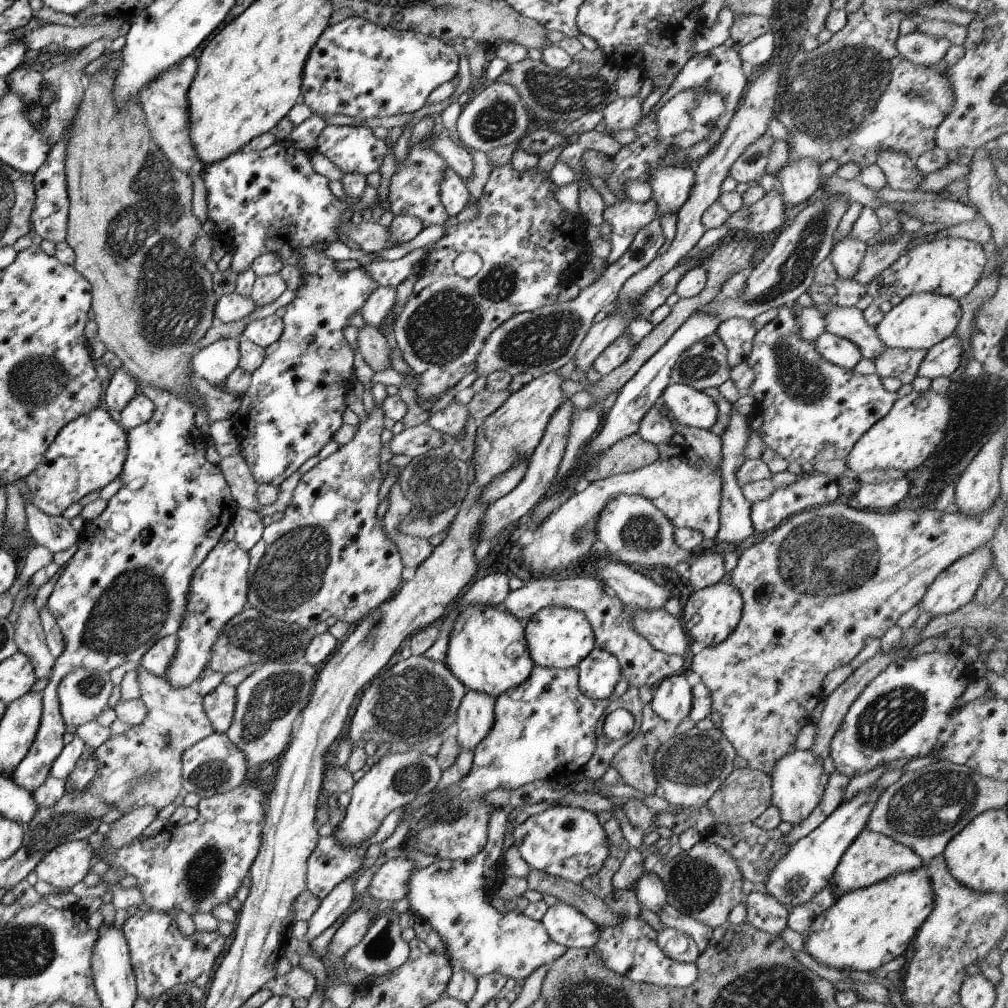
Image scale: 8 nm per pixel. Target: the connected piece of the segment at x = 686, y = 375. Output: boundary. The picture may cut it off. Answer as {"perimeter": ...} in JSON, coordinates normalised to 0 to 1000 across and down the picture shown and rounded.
{"perimeter":[[[707,330],[686,341],[672,354],[665,369],[665,379],[696,388],[713,383],[723,375],[723,370],[719,344]]]}

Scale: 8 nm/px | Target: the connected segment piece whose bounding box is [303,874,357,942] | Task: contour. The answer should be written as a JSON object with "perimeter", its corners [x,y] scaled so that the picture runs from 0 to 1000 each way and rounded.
{"perimeter":[[[350,867],[343,871],[342,873],[336,875],[334,879],[330,879],[328,885],[318,893],[316,901],[309,908],[305,915],[306,925],[303,927],[301,932],[306,935],[314,931],[320,923],[326,921],[342,903],[344,899],[348,897],[350,893],[350,879],[353,871]]]}

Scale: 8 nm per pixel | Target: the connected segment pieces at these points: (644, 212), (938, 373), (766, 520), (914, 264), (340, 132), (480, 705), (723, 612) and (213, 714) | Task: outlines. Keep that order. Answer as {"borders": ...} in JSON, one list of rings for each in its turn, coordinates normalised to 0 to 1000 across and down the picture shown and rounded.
{"borders":[[[[612,196],[606,204],[600,205],[597,217],[605,223],[604,242],[606,247],[602,255],[604,263],[624,246],[632,229],[650,216],[650,208],[652,208],[652,204],[650,204],[648,196],[644,196],[638,202],[628,200],[624,196],[618,198]]],[[[943,329],[939,335],[936,335],[934,339],[930,339],[919,347],[918,353],[912,360],[909,373],[916,375],[938,375],[942,374],[953,361],[955,355],[955,345],[951,339],[949,329]]],[[[809,468],[794,470],[787,479],[779,484],[769,484],[763,494],[744,501],[743,512],[747,526],[749,530],[757,530],[757,528],[765,526],[765,524],[772,523],[785,511],[805,503],[813,503],[817,500],[826,499],[826,496],[830,494],[830,490],[832,490],[830,479],[820,474],[817,470]]],[[[943,234],[930,236],[924,240],[914,240],[902,248],[898,247],[886,262],[882,262],[874,272],[870,272],[858,286],[864,296],[874,298],[882,298],[884,294],[898,296],[910,290],[924,290],[932,294],[941,294],[949,299],[970,280],[978,256],[971,241]]],[[[324,124],[318,133],[314,135],[313,141],[313,151],[326,158],[326,161],[330,161],[339,173],[344,171],[354,171],[361,176],[368,171],[374,171],[376,165],[378,165],[378,159],[382,155],[383,144],[381,139],[374,138],[368,128],[364,125],[332,125]]],[[[465,685],[459,689],[451,709],[451,728],[456,742],[469,745],[489,720],[491,693],[485,688]]],[[[719,574],[709,579],[688,585],[677,603],[679,626],[686,637],[692,637],[702,641],[711,641],[727,627],[733,617],[736,595],[733,587]]],[[[217,678],[201,691],[201,706],[211,727],[222,727],[228,719],[233,700],[233,682]]]]}

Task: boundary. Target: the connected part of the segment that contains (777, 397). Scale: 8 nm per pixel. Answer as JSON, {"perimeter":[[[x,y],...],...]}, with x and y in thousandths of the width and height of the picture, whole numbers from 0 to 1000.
{"perimeter":[[[787,301],[773,304],[771,313],[749,329],[745,347],[738,357],[748,371],[741,392],[747,395],[755,415],[751,429],[759,444],[772,450],[780,459],[792,458],[796,462],[803,458],[807,462],[811,458],[840,454],[850,436],[882,409],[890,393],[876,385],[874,375],[869,370],[853,372],[845,366],[838,367],[813,355],[806,337],[799,339],[793,333],[789,315],[792,306]]]}

